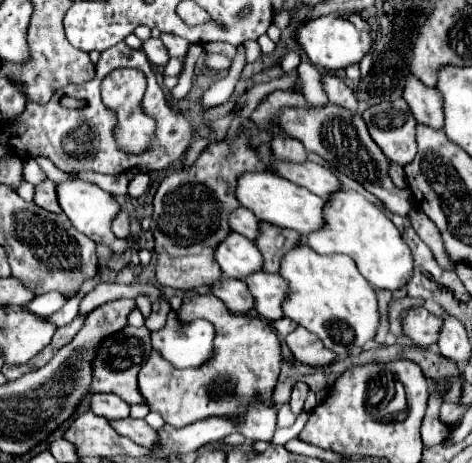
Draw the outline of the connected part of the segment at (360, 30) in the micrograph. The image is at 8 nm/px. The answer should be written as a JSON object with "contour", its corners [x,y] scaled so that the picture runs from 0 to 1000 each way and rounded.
{"contour":[[[720,28],[720,32],[686,32],[665,45],[653,45],[631,63],[631,93],[648,110],[653,127],[669,145],[686,149],[733,149],[737,140],[763,136],[767,123],[788,114],[792,84],[788,63],[775,41],[754,28]]]}

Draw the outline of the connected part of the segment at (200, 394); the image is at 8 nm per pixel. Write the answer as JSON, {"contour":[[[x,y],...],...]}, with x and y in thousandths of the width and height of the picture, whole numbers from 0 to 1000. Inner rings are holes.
{"contour":[[[398,637],[373,680],[386,698],[436,689],[453,702],[453,771],[419,797],[373,797],[335,758],[322,756],[292,810],[292,836],[314,866],[318,888],[335,888],[347,909],[373,927],[441,901],[487,901],[500,914],[513,914],[525,870],[538,857],[555,866],[572,862],[589,823],[597,762],[585,719],[568,693],[551,685],[487,676],[453,637]]]}

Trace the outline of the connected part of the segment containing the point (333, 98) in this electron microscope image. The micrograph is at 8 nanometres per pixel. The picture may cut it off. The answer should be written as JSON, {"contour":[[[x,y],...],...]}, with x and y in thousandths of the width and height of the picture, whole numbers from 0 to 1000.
{"contour":[[[682,166],[682,175],[686,175],[686,197],[691,197],[699,222],[754,244],[754,210],[750,210],[746,192],[725,171]]]}

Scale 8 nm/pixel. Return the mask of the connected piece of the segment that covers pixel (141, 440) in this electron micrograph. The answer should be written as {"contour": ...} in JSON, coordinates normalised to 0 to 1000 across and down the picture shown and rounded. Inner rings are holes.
{"contour":[[[254,905],[254,909],[233,909],[233,918],[242,922],[246,935],[275,944],[284,957],[305,961],[305,965],[326,965],[335,961],[335,940],[331,931],[305,909],[305,905]]]}

